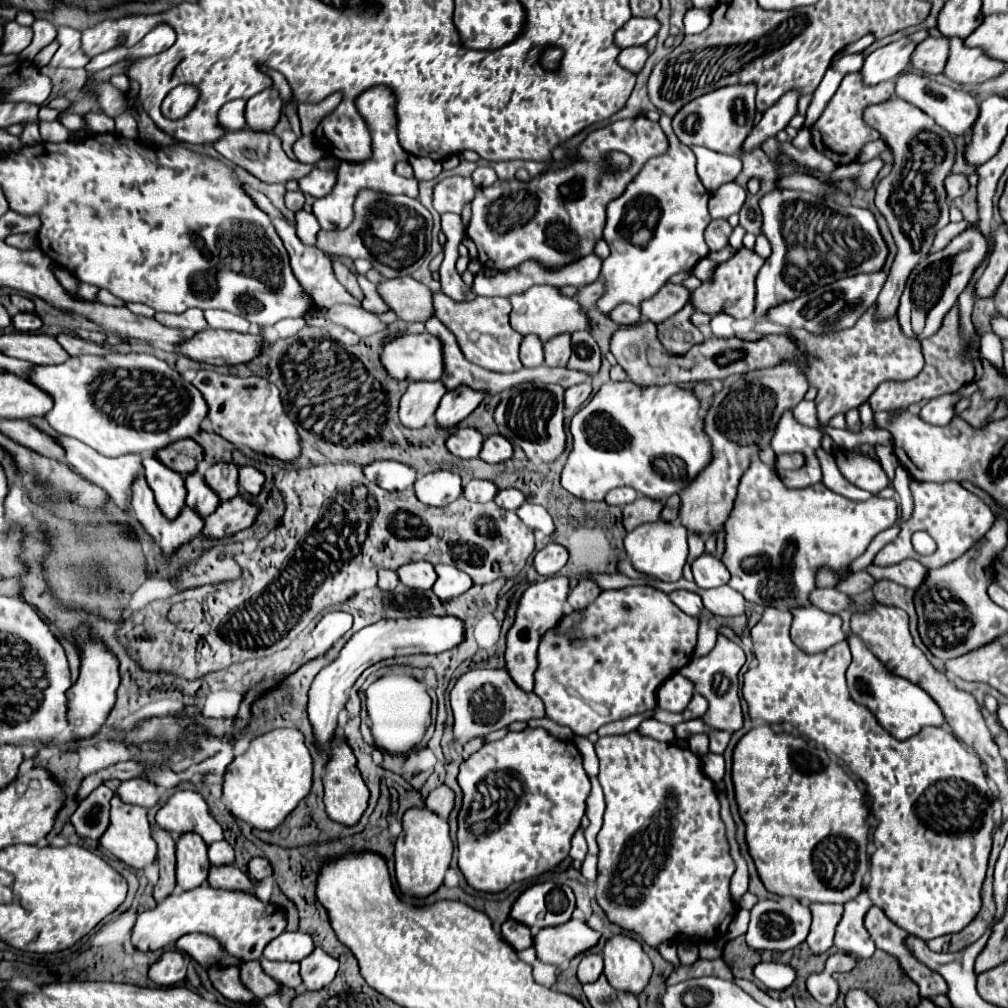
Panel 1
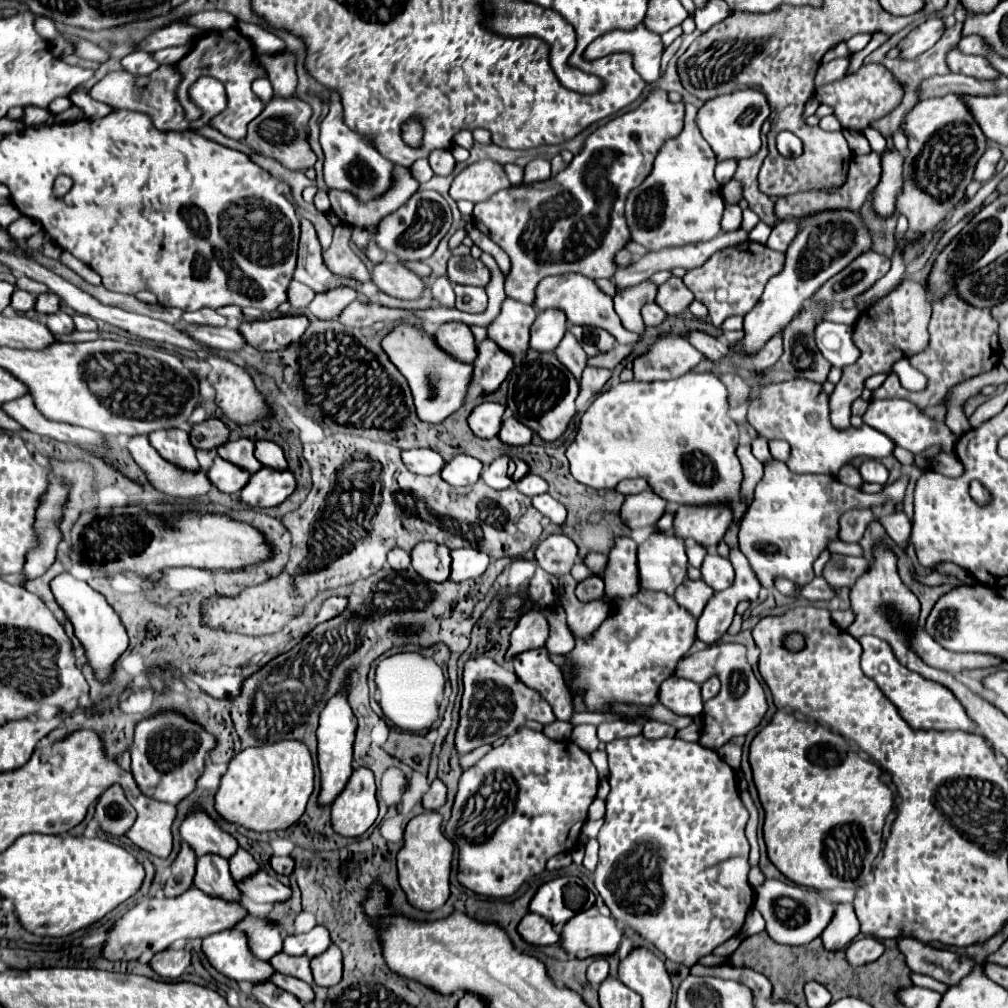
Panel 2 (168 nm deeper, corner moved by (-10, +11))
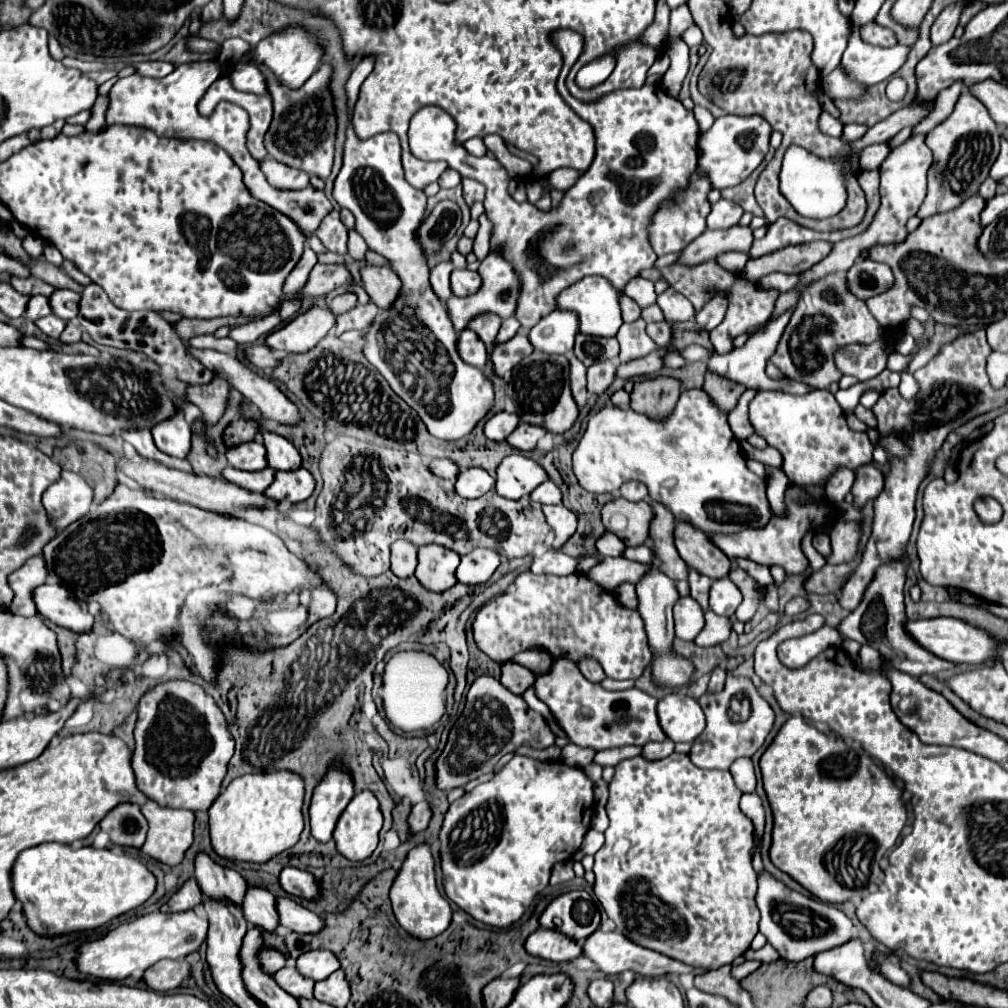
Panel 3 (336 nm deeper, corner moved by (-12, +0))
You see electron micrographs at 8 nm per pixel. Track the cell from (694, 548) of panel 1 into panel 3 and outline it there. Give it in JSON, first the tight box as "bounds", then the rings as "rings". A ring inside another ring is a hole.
{"bounds":[688,569,712,611],"rings":[[[688,569],[688,581],[690,581],[690,595],[706,611],[706,607],[708,607],[708,591],[710,591],[712,579],[706,579],[706,575],[698,575],[698,571],[690,571]]]}

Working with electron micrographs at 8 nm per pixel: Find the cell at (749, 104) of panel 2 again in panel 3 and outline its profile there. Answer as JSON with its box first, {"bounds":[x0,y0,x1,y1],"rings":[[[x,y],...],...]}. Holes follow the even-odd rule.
{"bounds":[698,115,772,189],"rings":[[[724,115],[714,121],[698,145],[698,165],[708,171],[714,189],[726,189],[742,183],[766,157],[772,127],[760,115]]]}

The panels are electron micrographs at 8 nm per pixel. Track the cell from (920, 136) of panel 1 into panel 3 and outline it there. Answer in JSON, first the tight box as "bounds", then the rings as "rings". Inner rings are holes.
{"bounds":[916,87,1000,219],"rings":[[[964,87],[950,117],[926,135],[926,145],[934,155],[934,163],[928,171],[928,195],[916,213],[920,219],[956,209],[968,197],[978,193],[980,183],[988,177],[988,171],[998,157],[1000,129],[988,115],[986,107]]]}

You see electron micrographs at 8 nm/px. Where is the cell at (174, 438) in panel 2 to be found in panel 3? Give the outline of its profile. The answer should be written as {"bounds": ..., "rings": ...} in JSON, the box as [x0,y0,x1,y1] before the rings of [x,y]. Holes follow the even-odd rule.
{"bounds":[152,411,190,457],"rings":[[[182,411],[176,413],[166,423],[160,423],[152,429],[156,447],[170,457],[184,457],[190,453],[190,425],[184,421]]]}

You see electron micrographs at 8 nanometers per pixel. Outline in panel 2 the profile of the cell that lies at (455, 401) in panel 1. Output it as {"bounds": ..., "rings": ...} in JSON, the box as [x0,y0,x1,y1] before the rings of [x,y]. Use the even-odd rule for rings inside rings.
{"bounds":[474,340,512,392],"rings":[[[484,340],[478,346],[478,358],[474,362],[474,382],[478,382],[484,392],[494,392],[504,382],[512,366],[512,354],[502,350],[494,340]]]}

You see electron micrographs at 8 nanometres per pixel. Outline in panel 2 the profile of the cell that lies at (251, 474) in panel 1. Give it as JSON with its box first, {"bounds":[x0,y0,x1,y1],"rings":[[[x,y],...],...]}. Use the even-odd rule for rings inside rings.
{"bounds":[256,440,288,470],"rings":[[[258,440],[256,442],[256,458],[264,466],[270,466],[270,468],[276,468],[276,470],[288,468],[284,450],[276,442],[270,442],[270,440]]]}

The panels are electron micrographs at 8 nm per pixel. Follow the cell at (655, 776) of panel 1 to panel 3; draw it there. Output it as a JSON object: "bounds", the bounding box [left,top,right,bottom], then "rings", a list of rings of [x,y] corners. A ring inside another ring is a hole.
{"bounds":[594,751,760,969],"rings":[[[676,751],[668,757],[664,757],[664,759],[658,759],[658,761],[642,759],[642,755],[630,757],[630,759],[624,759],[622,763],[618,763],[614,769],[616,769],[616,773],[614,773],[614,779],[610,781],[610,797],[608,797],[608,803],[606,803],[610,827],[604,833],[606,843],[594,855],[594,859],[596,859],[594,861],[594,875],[596,875],[594,893],[596,893],[598,901],[602,903],[606,915],[616,923],[616,931],[620,931],[624,937],[628,937],[636,945],[642,945],[646,949],[654,949],[654,951],[658,951],[658,953],[662,953],[670,959],[676,959],[680,963],[690,965],[690,967],[718,969],[726,963],[732,963],[736,957],[740,957],[750,947],[750,941],[758,933],[760,911],[758,911],[756,901],[754,901],[754,897],[756,897],[756,873],[752,869],[752,857],[750,857],[750,849],[752,849],[752,843],[754,843],[754,825],[738,807],[742,791],[738,791],[730,771],[698,769],[690,761],[688,755],[676,753]],[[618,839],[630,841],[630,849],[624,855],[614,853],[614,843]]]}

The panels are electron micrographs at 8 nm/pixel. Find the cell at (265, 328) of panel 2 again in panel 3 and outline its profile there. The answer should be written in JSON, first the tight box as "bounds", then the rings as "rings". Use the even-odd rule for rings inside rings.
{"bounds":[266,307,334,353],"rings":[[[312,307],[304,315],[298,315],[282,329],[270,333],[266,337],[266,345],[272,351],[286,351],[286,353],[304,353],[310,351],[334,325],[334,315],[328,309]]]}

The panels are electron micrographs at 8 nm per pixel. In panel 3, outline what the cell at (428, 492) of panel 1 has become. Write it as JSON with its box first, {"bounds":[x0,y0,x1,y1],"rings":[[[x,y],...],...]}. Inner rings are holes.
{"bounds":[454,467,494,499],"rings":[[[470,467],[458,473],[458,481],[454,487],[458,495],[466,499],[476,499],[476,497],[482,497],[492,485],[494,485],[494,477],[488,471],[480,467]]]}

